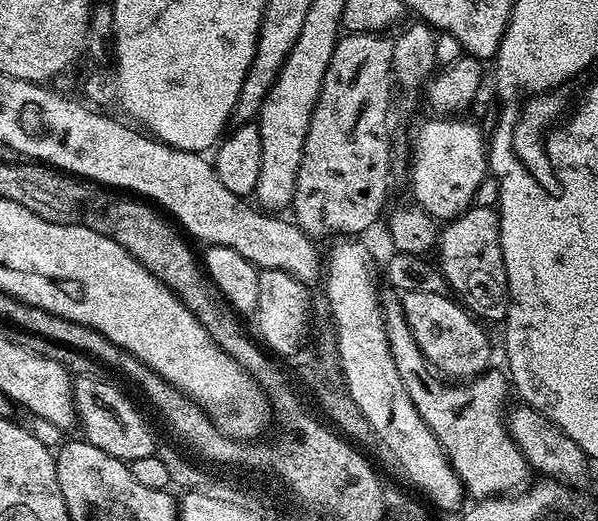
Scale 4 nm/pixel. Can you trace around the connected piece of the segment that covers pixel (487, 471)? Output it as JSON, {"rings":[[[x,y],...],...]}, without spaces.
{"rings":[[[395,290],[384,291],[381,303],[385,334],[389,338],[389,350],[393,354],[393,362],[397,362],[397,374],[401,374],[401,382],[405,382],[405,390],[409,398],[413,406],[417,406],[417,414],[423,419],[425,426],[433,430],[433,434],[447,456],[447,461],[451,463],[457,478],[463,483],[464,493],[472,501],[478,502],[490,500],[493,496],[515,494],[526,489],[529,484],[527,475],[531,476],[533,471],[523,457],[522,450],[515,444],[515,439],[511,437],[511,429],[507,427],[505,419],[505,409],[508,407],[507,388],[509,392],[508,373],[503,370],[500,372],[488,370],[482,376],[474,377],[466,382],[444,382],[427,363],[427,359],[423,357],[417,346],[417,338],[413,338],[413,330],[409,330],[409,322],[403,313],[400,293]]]}

